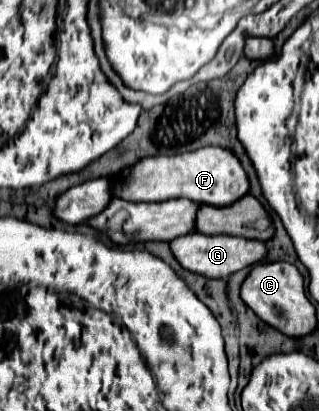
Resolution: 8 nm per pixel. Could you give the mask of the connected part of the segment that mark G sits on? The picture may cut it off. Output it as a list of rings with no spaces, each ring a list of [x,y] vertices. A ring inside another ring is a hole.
[[[187,233],[187,235],[175,237],[173,241],[169,241],[169,247],[173,257],[179,261],[183,269],[205,277],[215,277],[215,279],[225,279],[231,273],[261,261],[267,253],[261,241],[249,241],[249,239],[231,237],[231,235],[201,235],[201,233]]]

